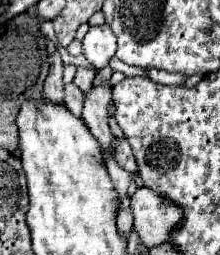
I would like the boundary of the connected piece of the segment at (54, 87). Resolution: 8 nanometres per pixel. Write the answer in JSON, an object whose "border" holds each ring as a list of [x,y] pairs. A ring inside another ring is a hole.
{"border":[[[59,52],[49,56],[49,64],[51,64],[51,70],[45,80],[43,98],[49,102],[55,102],[55,104],[63,104],[63,86],[65,84],[63,84],[63,62],[61,62]]]}

